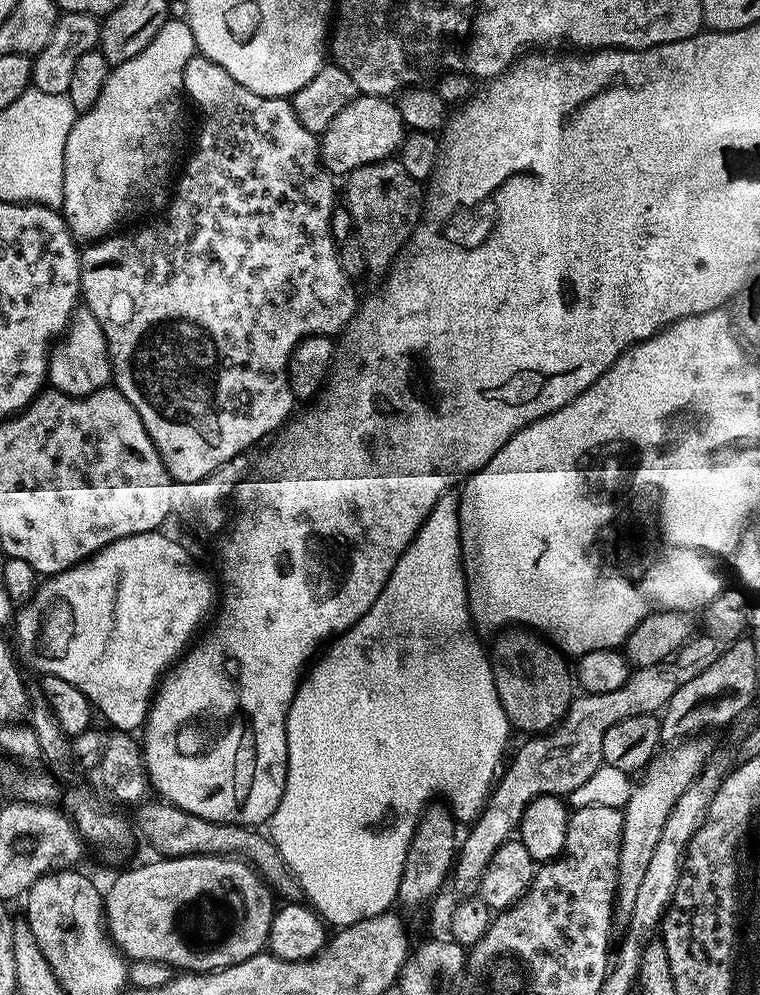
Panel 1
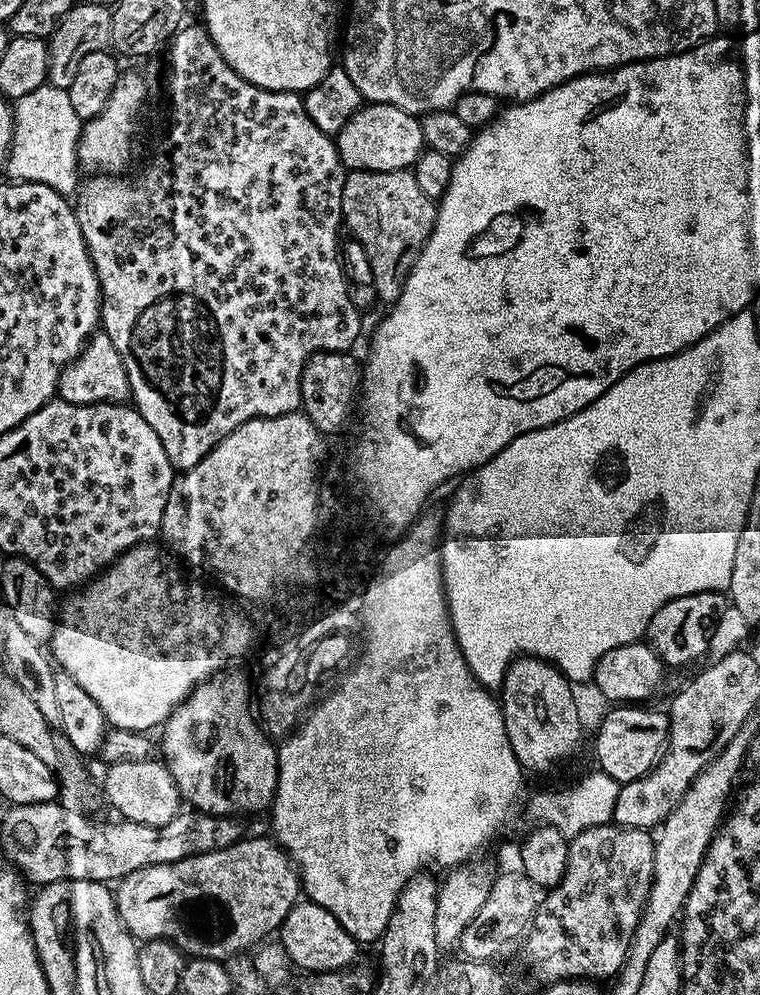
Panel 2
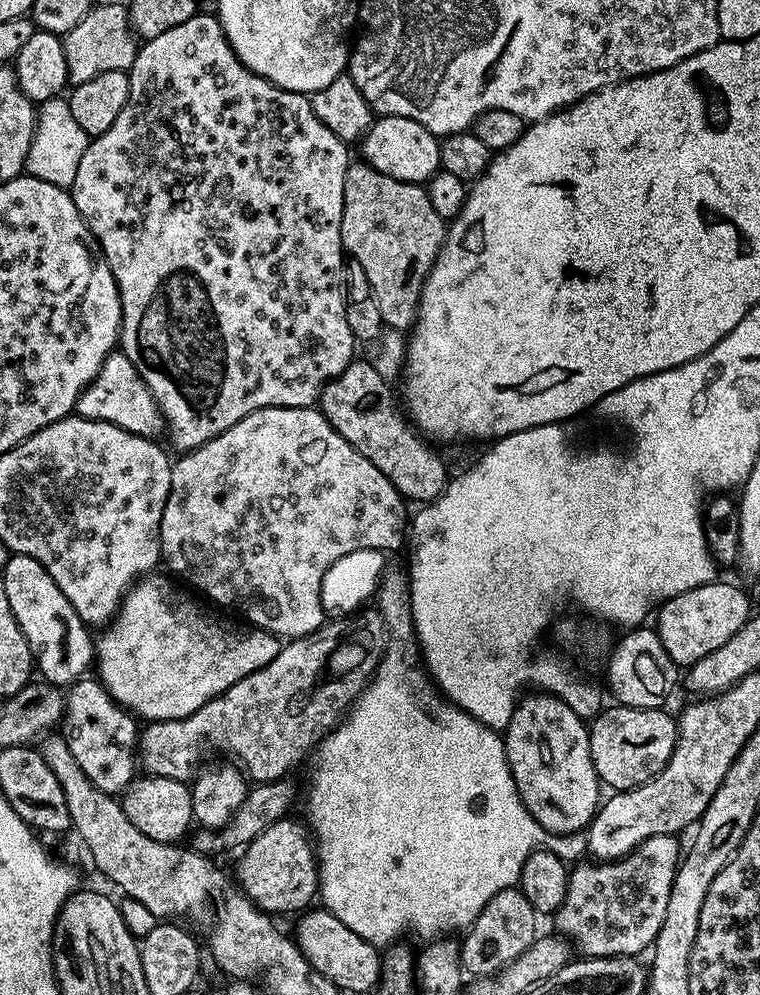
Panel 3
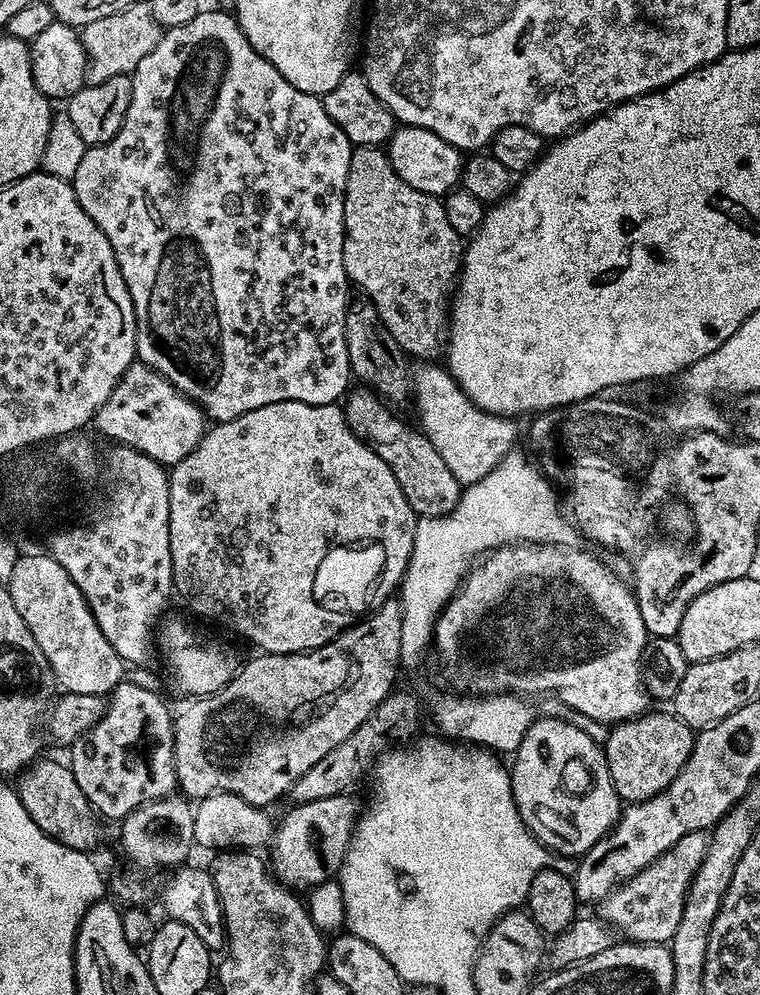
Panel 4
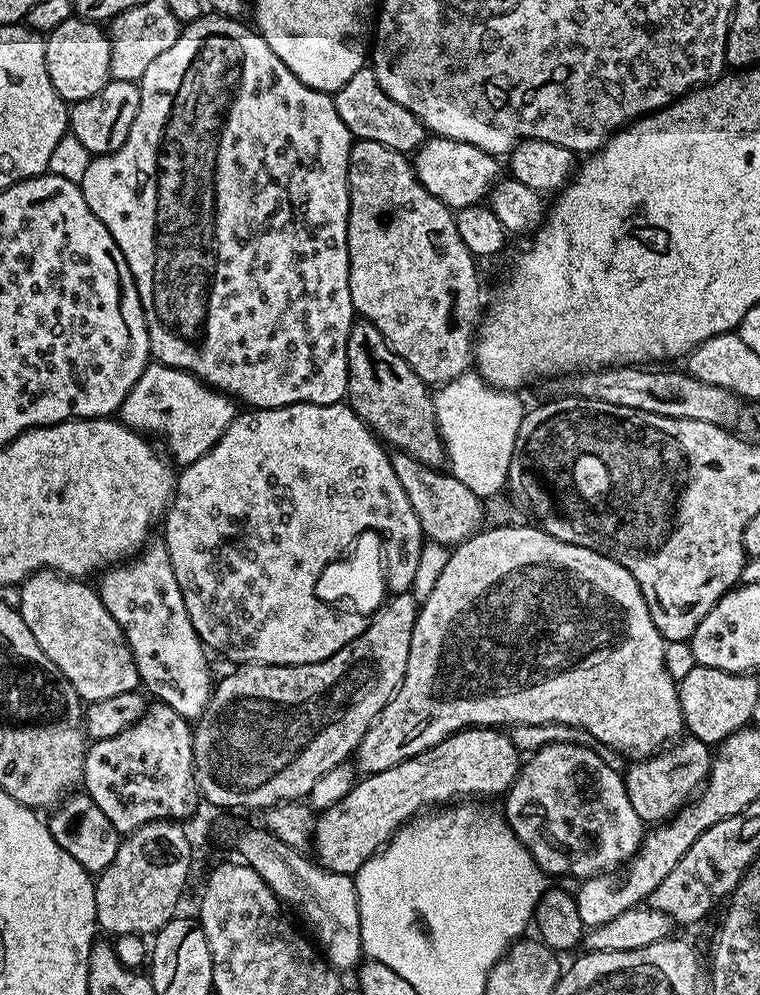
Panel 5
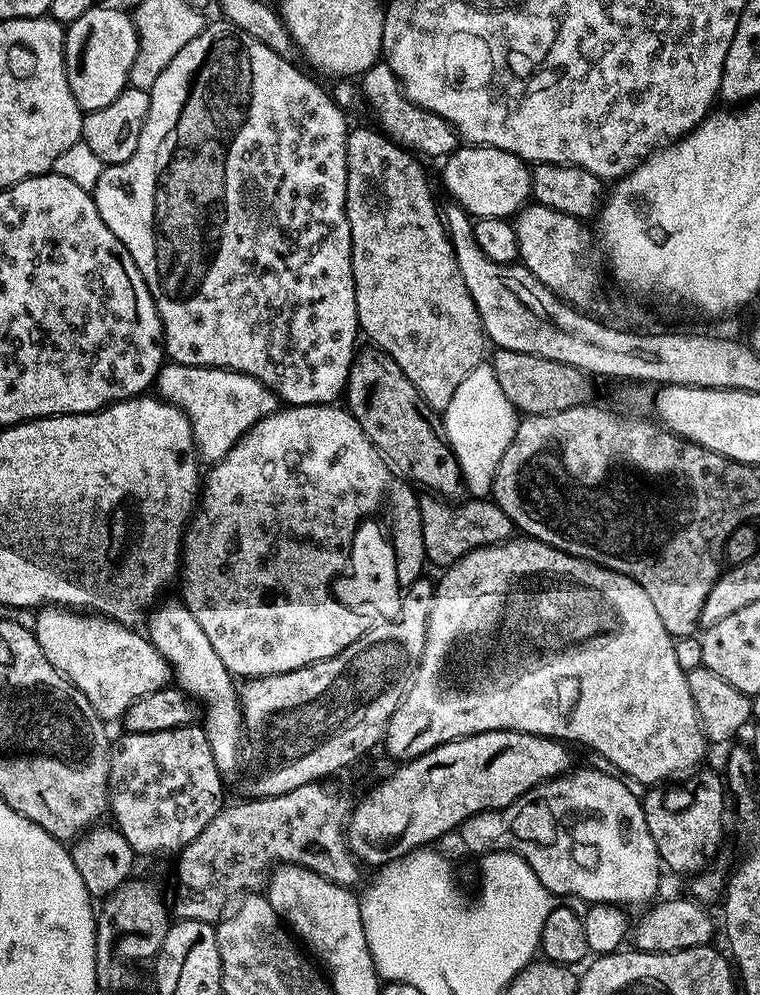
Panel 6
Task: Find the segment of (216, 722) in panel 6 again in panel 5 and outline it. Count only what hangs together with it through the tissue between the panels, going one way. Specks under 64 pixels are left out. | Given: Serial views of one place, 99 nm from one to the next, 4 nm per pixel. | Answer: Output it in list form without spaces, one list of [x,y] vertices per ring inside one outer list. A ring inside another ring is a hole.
[[[160,538],[154,540],[145,543],[131,558],[103,569],[101,576],[104,577],[98,583],[100,601],[106,606],[106,610],[110,610],[114,622],[118,622],[118,626],[124,631],[124,637],[138,666],[141,685],[145,689],[148,687],[159,703],[170,706],[185,720],[195,722],[206,710],[214,689],[212,668],[208,665],[209,653],[190,622],[190,614],[186,614],[186,602],[174,578],[174,566],[170,566],[170,554],[164,541]]]

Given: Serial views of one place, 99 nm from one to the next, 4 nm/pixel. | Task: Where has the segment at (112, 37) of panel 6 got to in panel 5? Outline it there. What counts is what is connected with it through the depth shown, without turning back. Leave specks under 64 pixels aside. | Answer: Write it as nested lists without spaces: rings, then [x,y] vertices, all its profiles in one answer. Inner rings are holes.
[[[73,18],[62,22],[53,32],[46,36],[46,68],[50,70],[50,80],[54,82],[54,88],[63,100],[75,102],[94,98],[96,94],[105,88],[112,75],[112,41],[109,33],[104,32],[99,23],[85,20],[83,18]]]

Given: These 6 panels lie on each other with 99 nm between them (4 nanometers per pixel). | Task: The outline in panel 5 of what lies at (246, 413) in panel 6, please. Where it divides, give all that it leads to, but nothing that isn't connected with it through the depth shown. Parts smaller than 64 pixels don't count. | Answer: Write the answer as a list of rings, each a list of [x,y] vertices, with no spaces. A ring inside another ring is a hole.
[[[149,362],[146,370],[142,370],[142,378],[138,378],[130,394],[126,394],[118,416],[133,432],[149,437],[164,436],[171,463],[187,466],[198,462],[202,454],[209,452],[220,441],[230,422],[238,415],[235,406],[233,397],[208,387],[203,380],[190,375],[183,368]]]

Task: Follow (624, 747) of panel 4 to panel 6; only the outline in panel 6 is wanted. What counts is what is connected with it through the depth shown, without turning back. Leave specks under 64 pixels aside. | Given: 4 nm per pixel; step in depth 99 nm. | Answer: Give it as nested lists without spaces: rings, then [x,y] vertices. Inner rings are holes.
[[[723,779],[692,780],[688,788],[652,786],[641,797],[643,817],[649,827],[661,863],[680,874],[693,875],[707,865],[706,856],[718,848],[724,834],[724,800],[726,785]]]

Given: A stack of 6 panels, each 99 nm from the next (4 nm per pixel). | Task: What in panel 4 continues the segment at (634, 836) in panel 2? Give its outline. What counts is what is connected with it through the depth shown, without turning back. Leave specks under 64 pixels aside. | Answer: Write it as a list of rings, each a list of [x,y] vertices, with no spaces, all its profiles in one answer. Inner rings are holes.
[[[707,831],[691,832],[686,834],[686,838],[678,838],[669,852],[650,862],[646,870],[634,874],[634,878],[619,884],[605,900],[599,901],[599,919],[619,935],[621,932],[625,941],[667,945],[674,930],[678,930],[678,922],[682,922],[684,899],[688,896],[688,887],[698,866],[702,866],[702,858],[706,858],[708,838]]]

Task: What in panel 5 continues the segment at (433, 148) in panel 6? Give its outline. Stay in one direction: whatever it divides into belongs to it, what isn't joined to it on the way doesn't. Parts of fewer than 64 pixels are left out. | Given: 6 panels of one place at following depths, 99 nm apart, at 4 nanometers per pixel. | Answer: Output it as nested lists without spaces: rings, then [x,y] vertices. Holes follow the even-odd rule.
[[[365,66],[334,93],[338,118],[346,122],[350,134],[356,140],[369,140],[370,142],[382,142],[382,146],[390,146],[390,150],[398,150],[405,154],[415,153],[416,149],[424,143],[426,139],[426,129],[424,124],[406,110],[406,106],[398,106],[386,90],[378,82],[371,66]]]

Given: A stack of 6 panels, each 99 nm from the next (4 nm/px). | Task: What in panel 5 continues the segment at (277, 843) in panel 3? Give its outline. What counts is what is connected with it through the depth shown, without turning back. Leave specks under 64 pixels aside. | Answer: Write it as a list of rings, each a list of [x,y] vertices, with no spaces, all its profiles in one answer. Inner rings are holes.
[[[492,726],[465,728],[463,732],[453,732],[451,736],[447,736],[432,748],[411,756],[408,760],[398,762],[398,766],[381,772],[373,772],[360,778],[360,781],[341,800],[334,801],[324,813],[320,812],[315,817],[315,859],[323,868],[328,868],[334,874],[355,877],[356,871],[375,852],[379,852],[405,824],[424,810],[419,810],[419,808],[424,808],[427,804],[440,804],[443,800],[453,799],[452,801],[455,801],[457,798],[468,797],[488,798],[484,796],[496,796],[499,792],[500,795],[507,793],[520,774],[522,756],[512,745],[510,736],[500,732],[503,731]]]

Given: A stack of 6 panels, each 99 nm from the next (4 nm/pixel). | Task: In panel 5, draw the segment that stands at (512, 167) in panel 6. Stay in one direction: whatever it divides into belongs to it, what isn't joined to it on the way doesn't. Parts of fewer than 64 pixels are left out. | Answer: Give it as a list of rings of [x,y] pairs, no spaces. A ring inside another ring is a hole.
[[[438,135],[425,139],[414,153],[418,182],[422,182],[422,186],[426,186],[430,194],[437,196],[445,206],[453,210],[479,204],[485,199],[490,187],[498,178],[496,164],[497,157],[478,150],[478,146],[470,146],[466,142]]]

